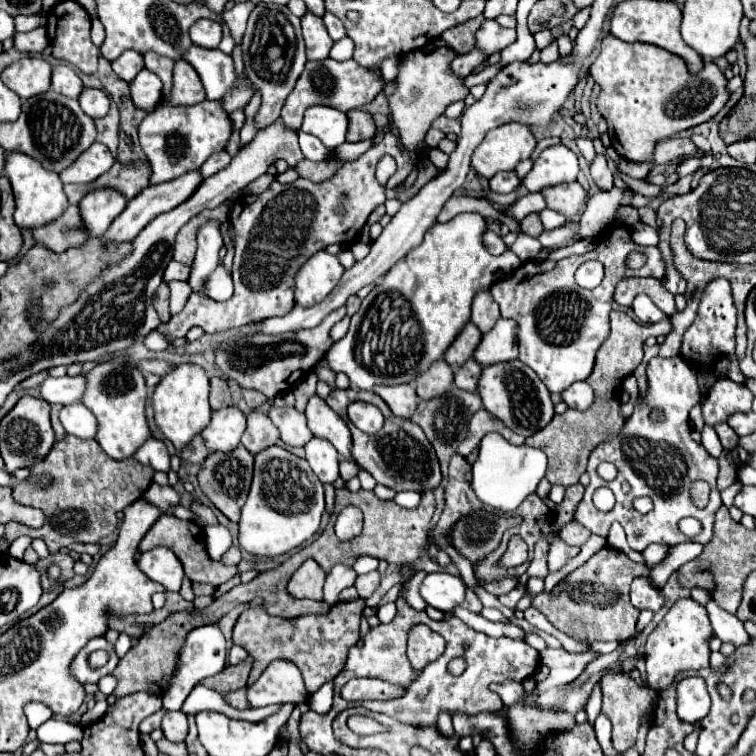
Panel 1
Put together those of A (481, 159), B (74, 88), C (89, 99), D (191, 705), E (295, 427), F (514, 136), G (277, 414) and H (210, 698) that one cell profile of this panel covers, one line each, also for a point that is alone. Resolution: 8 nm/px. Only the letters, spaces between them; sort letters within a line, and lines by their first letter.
A F
B
C
D H
E G

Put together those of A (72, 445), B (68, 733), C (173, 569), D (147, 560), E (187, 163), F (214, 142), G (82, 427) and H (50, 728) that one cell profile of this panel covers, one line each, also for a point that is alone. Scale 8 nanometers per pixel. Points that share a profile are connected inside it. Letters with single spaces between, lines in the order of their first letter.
A
B H
C D
E F
G

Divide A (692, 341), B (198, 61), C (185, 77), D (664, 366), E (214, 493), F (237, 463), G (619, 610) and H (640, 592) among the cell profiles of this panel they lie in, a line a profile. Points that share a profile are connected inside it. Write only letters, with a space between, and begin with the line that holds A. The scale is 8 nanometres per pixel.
A
B
C
D
E F
G
H

